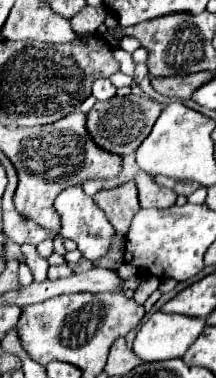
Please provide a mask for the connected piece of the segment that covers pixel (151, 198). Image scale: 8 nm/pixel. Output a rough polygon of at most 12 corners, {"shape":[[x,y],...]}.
{"shape":[[138,171],[140,207],[172,207],[176,193]]}

